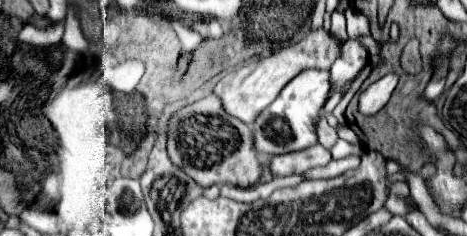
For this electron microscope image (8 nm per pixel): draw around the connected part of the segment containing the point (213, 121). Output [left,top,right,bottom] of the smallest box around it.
[168,95,262,187]

